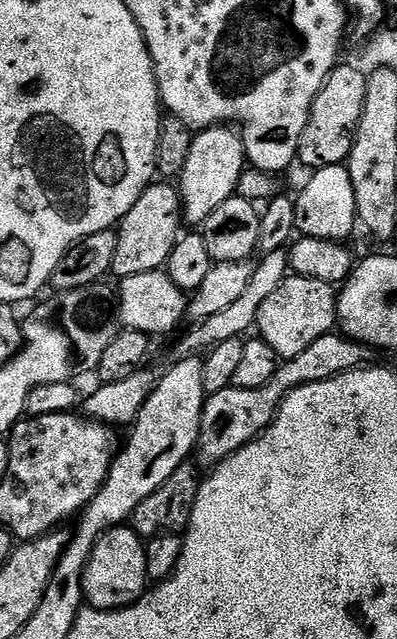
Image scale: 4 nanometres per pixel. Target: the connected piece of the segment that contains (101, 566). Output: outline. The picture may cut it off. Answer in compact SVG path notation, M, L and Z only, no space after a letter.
M130 525L118 526L116 530L110 530L103 535L95 545L93 556L83 573L83 597L86 605L92 610L120 610L126 606L132 606L138 598L143 597L149 589L147 576L147 548L144 539L132 530Z

